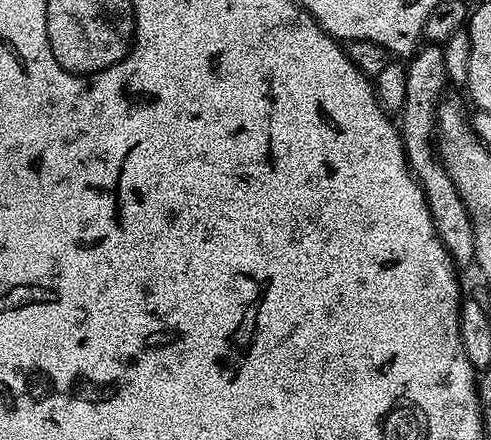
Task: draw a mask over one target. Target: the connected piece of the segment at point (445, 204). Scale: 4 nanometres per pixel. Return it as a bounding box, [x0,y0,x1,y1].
[401,44,475,264]

